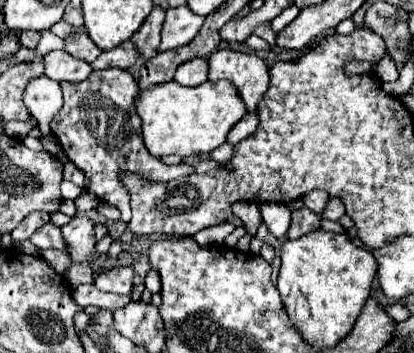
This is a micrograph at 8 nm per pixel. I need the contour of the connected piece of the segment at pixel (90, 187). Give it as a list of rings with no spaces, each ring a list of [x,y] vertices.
[[[103,69],[93,71],[85,81],[71,83],[61,81],[65,105],[53,117],[51,131],[59,139],[69,161],[75,163],[85,173],[85,191],[95,193],[101,201],[113,203],[121,211],[121,219],[129,223],[129,195],[117,181],[119,171],[133,171],[145,179],[177,179],[191,175],[193,169],[187,163],[165,165],[153,157],[141,141],[141,119],[135,115],[135,97],[139,95],[139,85],[131,73],[123,69]]]

